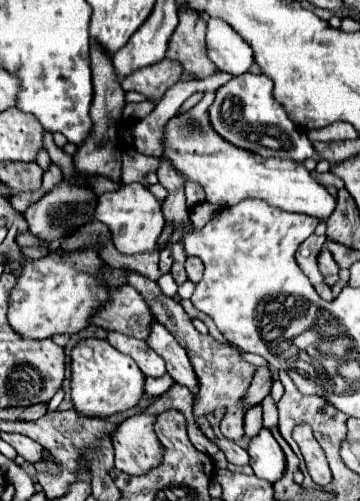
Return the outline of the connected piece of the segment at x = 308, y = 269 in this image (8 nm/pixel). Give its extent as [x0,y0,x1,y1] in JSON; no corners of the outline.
[296,235,332,301]

